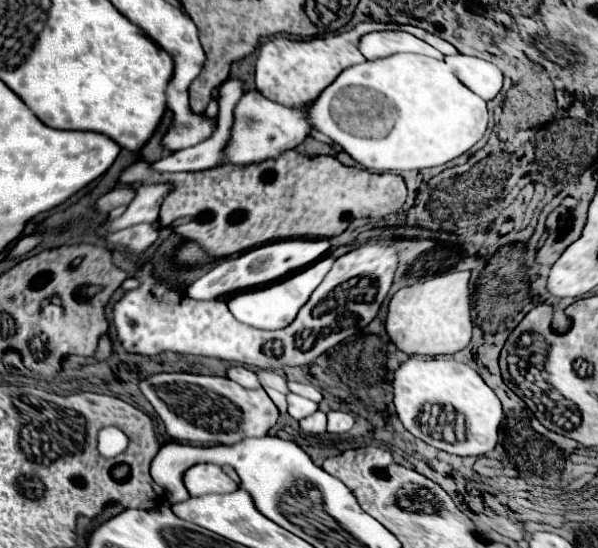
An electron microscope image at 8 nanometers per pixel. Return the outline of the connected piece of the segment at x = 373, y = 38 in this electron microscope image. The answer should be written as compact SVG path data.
M402 31L368 33L360 39L358 49L366 59L380 59L380 57L388 57L394 53L420 53L420 55L428 55L436 59L444 57L440 51L436 51L428 43L416 39L410 33L402 33Z

